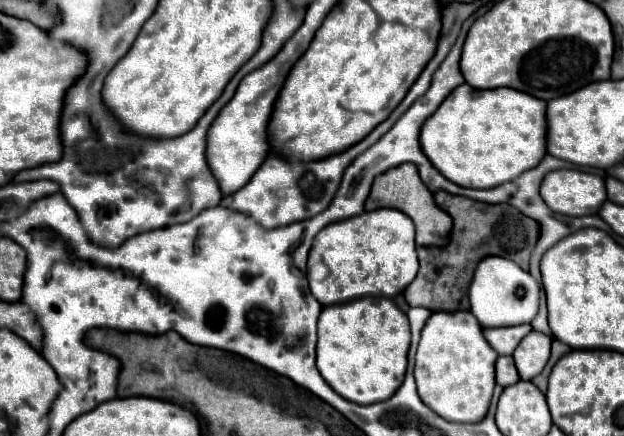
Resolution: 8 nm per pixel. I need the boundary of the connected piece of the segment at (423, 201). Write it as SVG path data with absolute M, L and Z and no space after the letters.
M403 163L399 167L393 167L393 169L385 171L383 175L375 177L371 193L365 201L365 211L377 209L377 207L389 207L389 209L397 209L397 211L403 211L405 215L409 215L411 221L415 223L415 231L417 231L415 241L417 241L417 245L443 247L443 245L449 243L449 233L451 233L453 221L443 209L439 209L435 205L431 191L423 185L423 181L417 173L417 167L413 163Z

